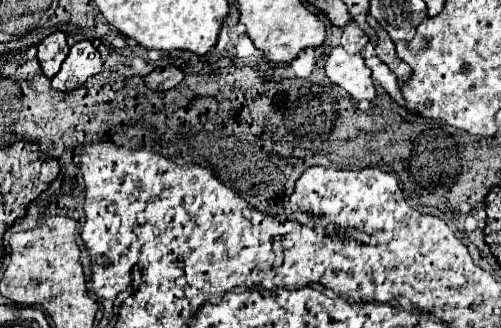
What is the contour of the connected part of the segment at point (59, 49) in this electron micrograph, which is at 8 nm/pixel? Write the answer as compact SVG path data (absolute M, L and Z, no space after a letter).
M56 30L50 36L46 36L40 44L38 44L38 60L42 66L42 72L48 78L54 78L60 70L60 64L64 62L66 54L68 54L68 44L66 44L66 34Z

